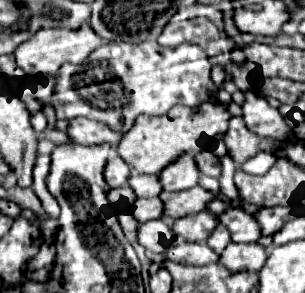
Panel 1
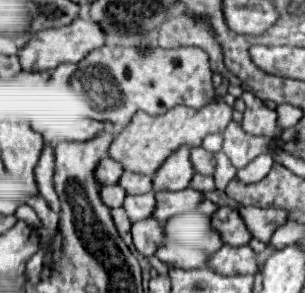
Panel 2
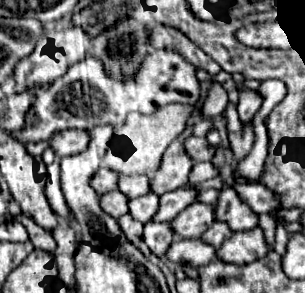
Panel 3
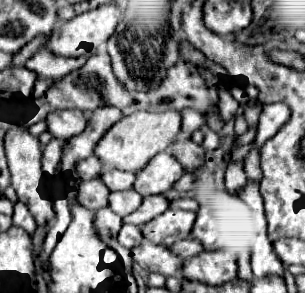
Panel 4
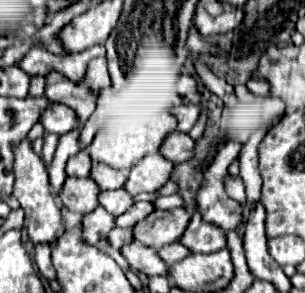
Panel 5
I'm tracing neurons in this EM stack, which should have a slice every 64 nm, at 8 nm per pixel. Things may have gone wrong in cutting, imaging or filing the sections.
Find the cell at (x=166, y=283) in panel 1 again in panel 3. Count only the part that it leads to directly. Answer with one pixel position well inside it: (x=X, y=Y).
(x=189, y=289)

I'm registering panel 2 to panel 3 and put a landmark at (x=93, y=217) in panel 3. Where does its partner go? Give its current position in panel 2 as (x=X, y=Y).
(x=80, y=204)

